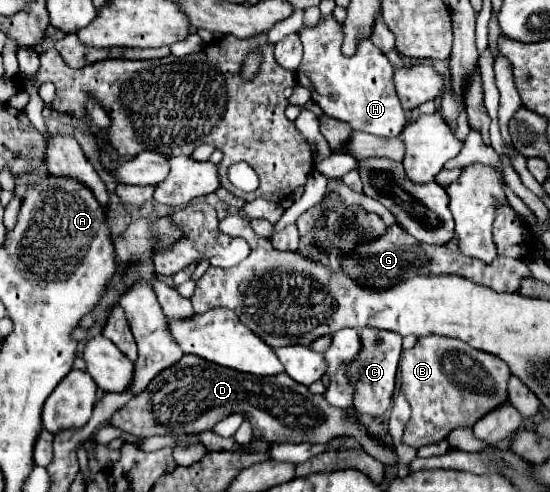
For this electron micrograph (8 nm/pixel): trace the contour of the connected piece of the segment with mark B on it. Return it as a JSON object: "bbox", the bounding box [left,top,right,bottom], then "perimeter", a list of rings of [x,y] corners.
{"bbox":[402,335,508,449],"perimeter":[[[426,335],[412,349],[402,351],[402,393],[410,401],[412,417],[404,429],[402,443],[420,449],[438,443],[452,429],[476,423],[486,411],[508,399],[508,365],[486,351],[472,349],[460,339]]]}

